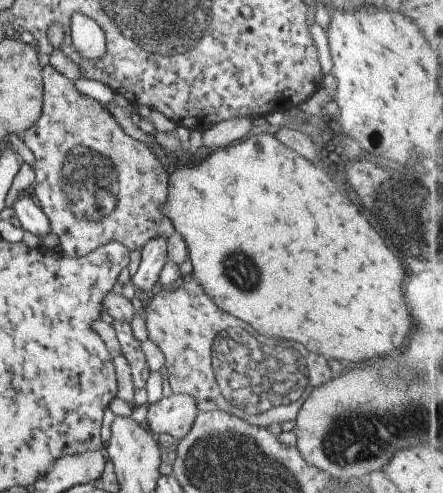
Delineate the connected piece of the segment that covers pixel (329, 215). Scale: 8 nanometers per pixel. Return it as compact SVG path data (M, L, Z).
M261 133L243 140L240 144L215 149L200 162L175 168L169 179L168 197L162 206L162 211L167 218L171 219L174 229L188 246L188 255L193 266L191 278L201 285L205 294L208 294L221 310L253 326L259 334L264 334L266 337L295 341L313 354L323 355L328 360L336 358L345 365L357 367L361 360L381 356L403 346L411 330L411 313L407 310L408 304L405 304L406 298L403 296L404 265L387 248L383 238L371 228L371 224L357 210L357 206L343 192L339 192L339 188L333 182L333 178L336 177L337 174L332 175L327 165L312 163L296 150L287 148L275 135Z

